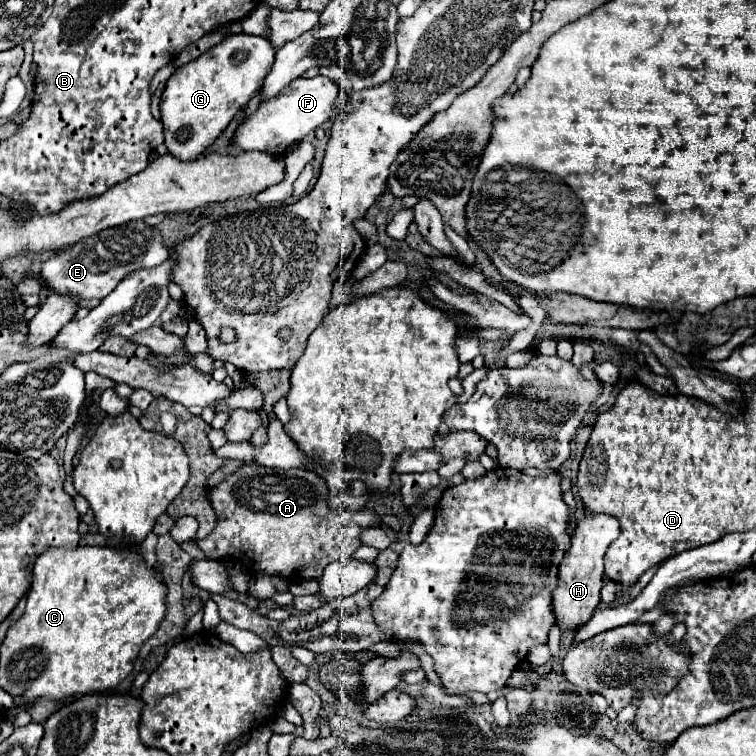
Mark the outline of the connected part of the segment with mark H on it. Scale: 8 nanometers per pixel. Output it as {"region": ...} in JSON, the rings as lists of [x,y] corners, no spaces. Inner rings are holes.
{"region":[[[586,513],[578,523],[572,547],[566,551],[560,569],[558,569],[558,585],[552,593],[552,609],[556,615],[556,623],[562,629],[584,625],[600,603],[600,589],[604,585],[604,553],[608,545],[620,535],[620,525],[616,517],[606,513]]]}

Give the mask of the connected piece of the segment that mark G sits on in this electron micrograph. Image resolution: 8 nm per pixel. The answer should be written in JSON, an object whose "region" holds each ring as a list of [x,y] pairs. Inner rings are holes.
{"region":[[[228,35],[222,43],[208,49],[198,59],[180,67],[166,83],[160,101],[164,141],[168,151],[180,161],[192,161],[210,147],[234,115],[248,105],[262,89],[264,77],[274,63],[274,47],[266,37],[256,35]]]}

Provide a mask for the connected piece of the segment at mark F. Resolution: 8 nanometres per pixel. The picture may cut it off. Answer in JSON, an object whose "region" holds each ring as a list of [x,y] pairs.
{"region":[[[328,77],[296,79],[278,97],[268,103],[260,103],[254,115],[250,115],[234,133],[234,143],[244,151],[262,151],[284,157],[292,145],[300,143],[306,135],[316,131],[336,113],[336,103],[340,99],[340,85]]]}

